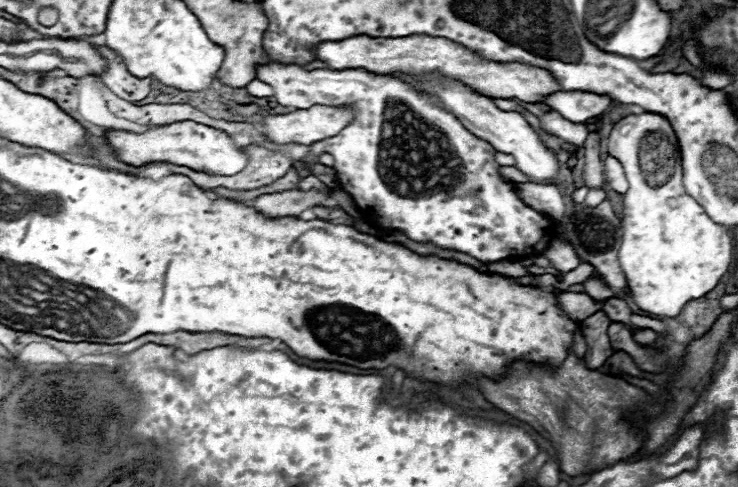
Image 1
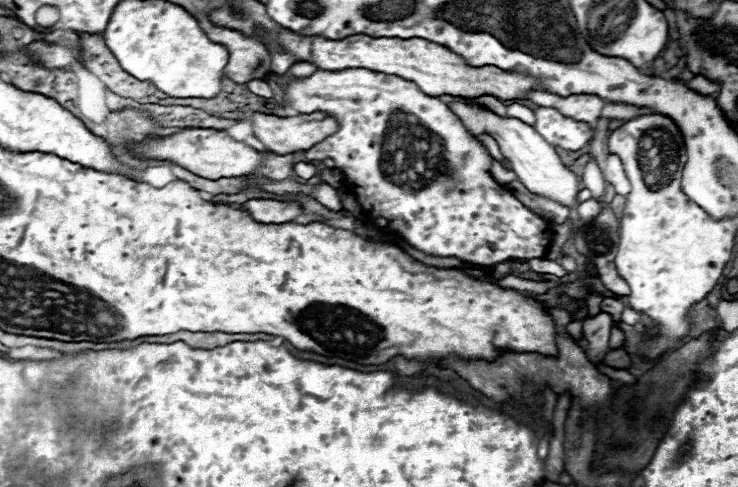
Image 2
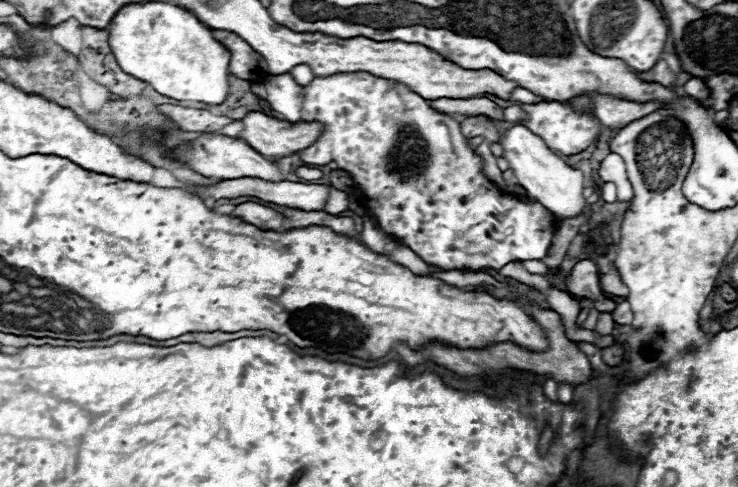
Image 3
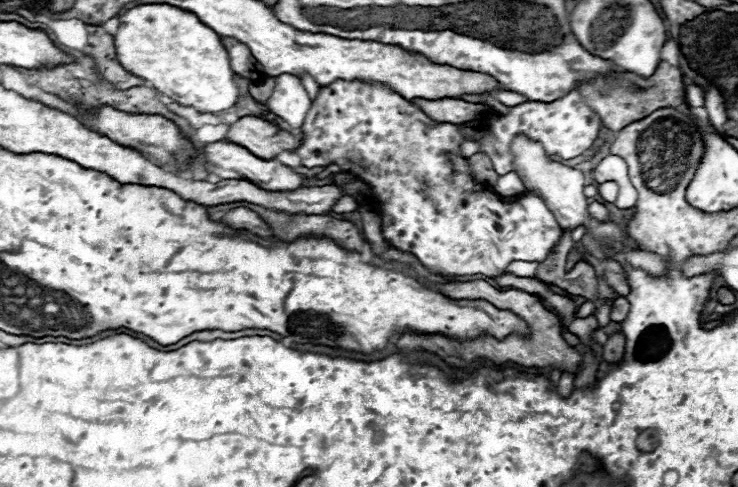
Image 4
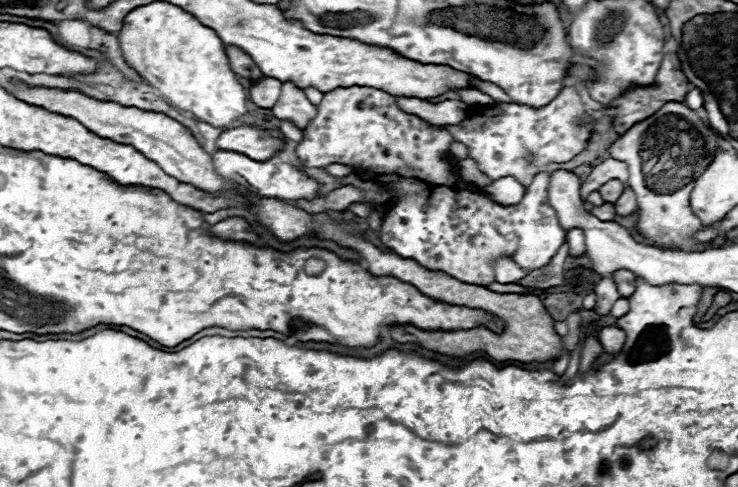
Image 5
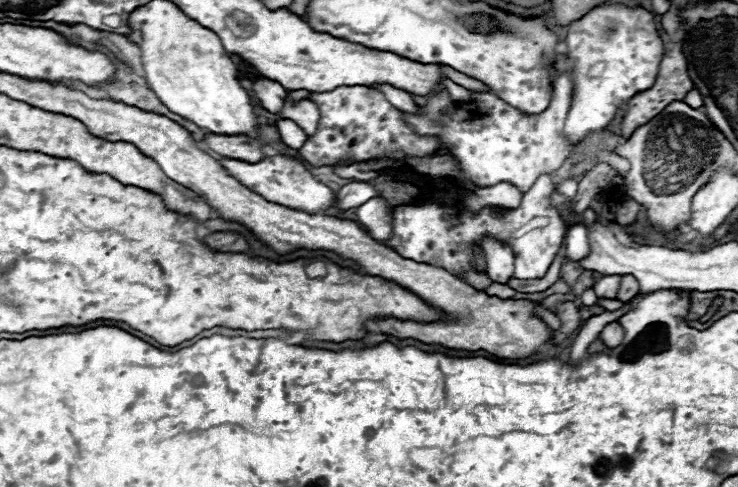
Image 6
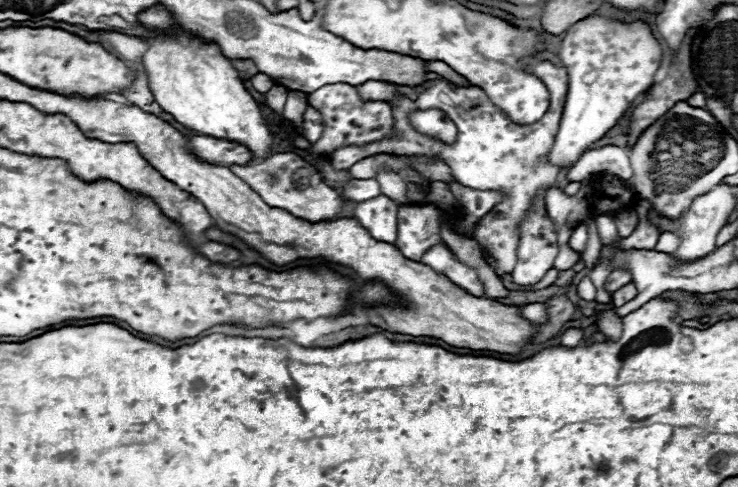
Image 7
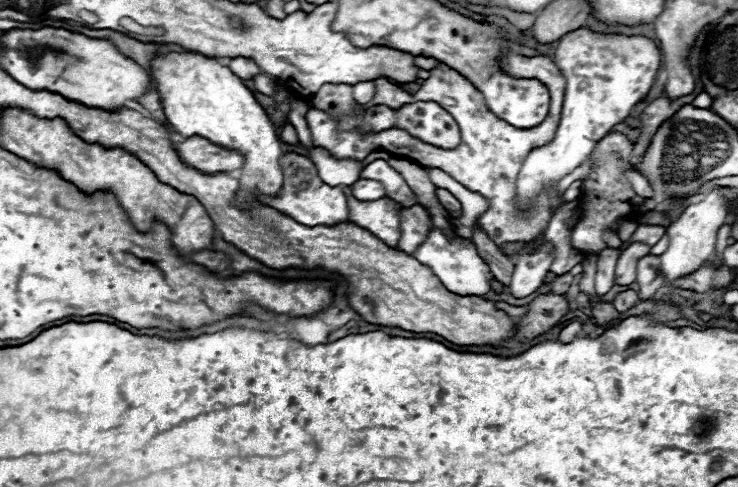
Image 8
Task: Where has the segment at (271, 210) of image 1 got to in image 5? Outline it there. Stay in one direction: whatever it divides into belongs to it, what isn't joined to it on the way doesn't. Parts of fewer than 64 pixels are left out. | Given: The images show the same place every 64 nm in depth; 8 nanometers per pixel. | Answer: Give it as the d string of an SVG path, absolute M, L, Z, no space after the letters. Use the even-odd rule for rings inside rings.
M228 218L224 222L218 222L216 226L210 228L210 234L218 240L234 240L234 242L246 242L246 244L256 244L258 234L248 232L250 224L244 218Z

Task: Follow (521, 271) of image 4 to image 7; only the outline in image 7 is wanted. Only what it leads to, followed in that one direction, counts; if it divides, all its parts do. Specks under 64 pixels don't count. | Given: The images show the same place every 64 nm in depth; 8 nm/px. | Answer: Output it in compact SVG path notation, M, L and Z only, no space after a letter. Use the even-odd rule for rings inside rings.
M534 60L526 66L526 70L530 74L536 74L550 90L550 108L542 116L542 120L538 120L534 124L528 124L528 126L514 124L502 112L494 110L494 104L480 88L458 86L440 76L438 80L430 80L426 84L424 92L416 100L410 100L404 94L400 94L398 100L390 102L394 116L396 116L396 136L394 138L384 138L380 142L372 142L372 144L364 144L364 146L338 148L336 152L332 152L332 164L336 168L350 168L352 164L360 162L362 158L382 154L382 152L394 154L394 156L420 156L420 158L440 156L450 166L454 178L460 184L474 188L474 190L490 190L490 192L494 190L494 192L504 194L502 202L498 202L478 222L474 238L482 246L486 246L490 250L490 254L498 260L500 272L512 272L512 268L516 266L516 248L518 248L518 240L520 240L518 226L524 220L524 216L532 204L532 198L540 190L554 188L556 178L558 178L558 168L542 164L536 170L532 170L532 164L538 156L544 156L546 152L550 152L550 148L556 140L558 128L560 128L560 118L562 118L562 110L564 110L564 102L566 102L566 92L568 92L566 68L558 68L558 66L550 64L548 60ZM416 108L440 108L442 112L446 112L458 126L458 140L452 146L446 146L442 142L436 142L428 136L414 132L408 124L406 112L416 110Z

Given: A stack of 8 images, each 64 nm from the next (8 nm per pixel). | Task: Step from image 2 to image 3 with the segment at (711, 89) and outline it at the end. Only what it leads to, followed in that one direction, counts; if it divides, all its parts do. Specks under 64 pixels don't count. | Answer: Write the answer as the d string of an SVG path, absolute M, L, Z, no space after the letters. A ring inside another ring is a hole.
M700 78L688 80L688 82L682 86L682 92L686 92L690 98L694 98L694 100L700 102L700 104L704 104L702 100L708 98L708 88L706 88L706 84L704 84Z

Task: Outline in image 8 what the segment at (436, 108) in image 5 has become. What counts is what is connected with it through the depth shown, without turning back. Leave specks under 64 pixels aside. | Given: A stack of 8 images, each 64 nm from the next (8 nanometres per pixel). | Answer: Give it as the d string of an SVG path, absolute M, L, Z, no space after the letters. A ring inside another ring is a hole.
M374 82L354 84L354 86L352 86L352 96L354 96L354 100L360 102L360 104L372 100L372 96L374 96Z

